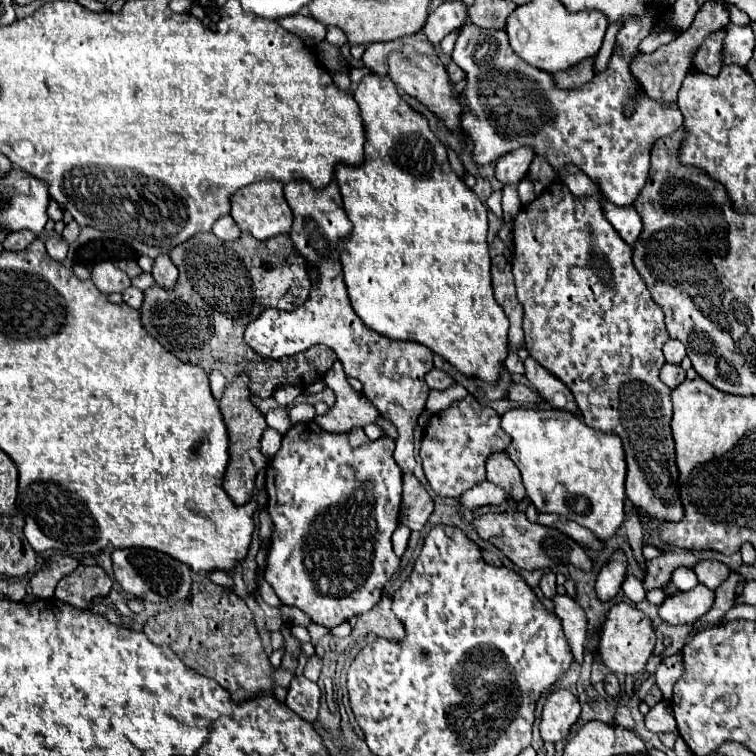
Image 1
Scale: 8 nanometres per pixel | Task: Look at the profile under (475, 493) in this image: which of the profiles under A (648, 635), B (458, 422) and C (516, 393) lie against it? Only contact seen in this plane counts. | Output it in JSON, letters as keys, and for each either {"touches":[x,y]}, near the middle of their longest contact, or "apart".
{"A":"apart","B":{"touches":[472,487]},"C":"apart"}

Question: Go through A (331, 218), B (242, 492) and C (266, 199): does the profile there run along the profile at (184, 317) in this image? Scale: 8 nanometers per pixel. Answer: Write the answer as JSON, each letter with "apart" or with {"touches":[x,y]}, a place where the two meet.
{"A":{"touches":[259,315]},"B":{"touches":[246,378]},"C":{"touches":[264,239]}}

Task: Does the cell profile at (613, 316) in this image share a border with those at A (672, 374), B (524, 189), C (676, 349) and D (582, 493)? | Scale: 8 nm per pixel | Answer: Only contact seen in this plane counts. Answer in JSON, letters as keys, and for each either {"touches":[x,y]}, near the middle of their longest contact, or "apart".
{"A":{"touches":[661,379]},"B":{"touches":[530,202]},"C":{"touches":[662,351]},"D":{"touches":[621,444]}}

